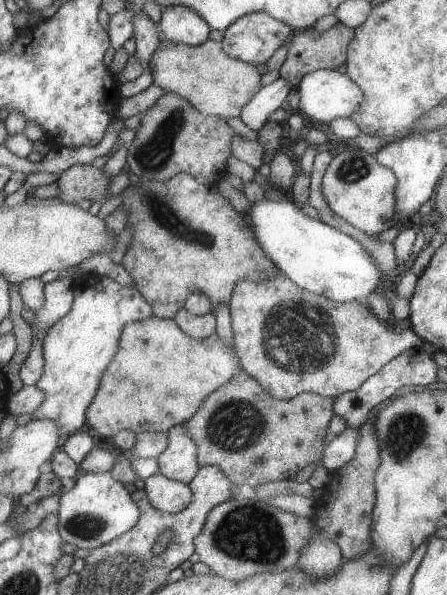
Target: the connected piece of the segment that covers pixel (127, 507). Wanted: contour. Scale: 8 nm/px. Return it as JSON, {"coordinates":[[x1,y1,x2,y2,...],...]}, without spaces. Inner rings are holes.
{"coordinates":[[82,472,74,487,62,492,58,510,60,533,65,543,80,549,96,549,110,543,129,531,141,517,140,506,134,501,130,491,108,473]]}

